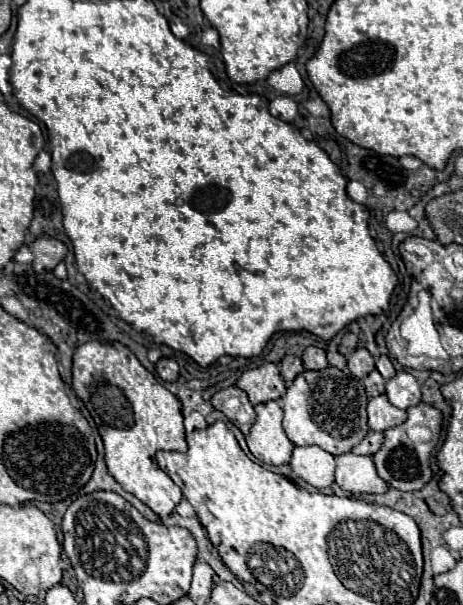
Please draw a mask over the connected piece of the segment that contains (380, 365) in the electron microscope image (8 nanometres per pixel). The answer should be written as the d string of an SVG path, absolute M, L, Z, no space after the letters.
M381 355L377 357L377 371L385 377L385 379L391 379L395 375L395 367L391 363L391 359L387 355Z

